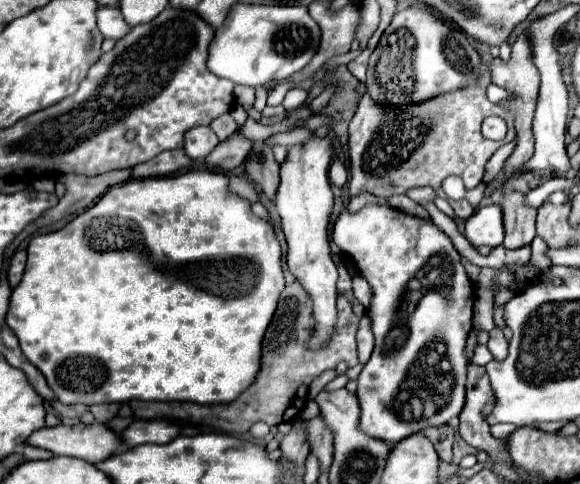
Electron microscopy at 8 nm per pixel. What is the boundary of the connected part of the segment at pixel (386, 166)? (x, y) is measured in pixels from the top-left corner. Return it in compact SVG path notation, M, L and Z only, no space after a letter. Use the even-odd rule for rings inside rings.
M482 67L482 69L484 69L484 73L474 87L452 91L452 93L440 95L432 101L426 101L422 105L408 107L408 109L380 109L378 105L374 105L374 101L370 101L368 95L364 95L348 125L348 157L350 157L350 175L352 175L350 195L356 195L358 191L370 191L378 197L390 197L390 195L404 193L410 187L430 185L436 191L436 195L444 197L442 181L448 175L462 177L466 189L474 189L482 181L484 167L486 167L488 159L492 157L492 153L514 139L512 117L504 109L500 109L496 103L490 103L486 97L486 87L490 85L490 73L486 67ZM490 115L502 117L508 125L508 133L502 141L484 139L480 133L482 121Z

